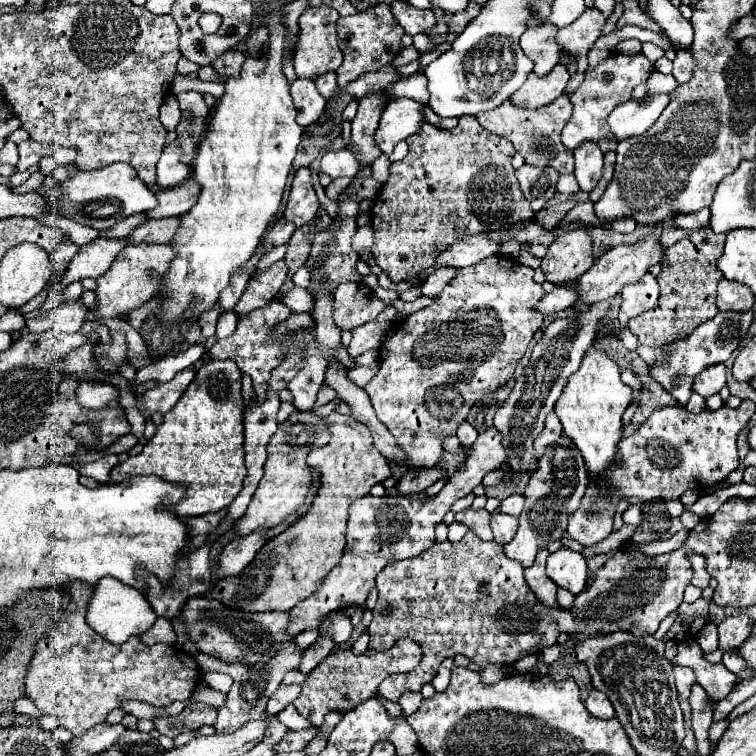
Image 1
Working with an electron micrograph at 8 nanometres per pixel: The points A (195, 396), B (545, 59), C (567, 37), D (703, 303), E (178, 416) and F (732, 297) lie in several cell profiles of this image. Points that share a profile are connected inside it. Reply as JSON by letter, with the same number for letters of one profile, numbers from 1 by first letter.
{"A":1,"B":2,"C":3,"D":4,"E":1,"F":5}

